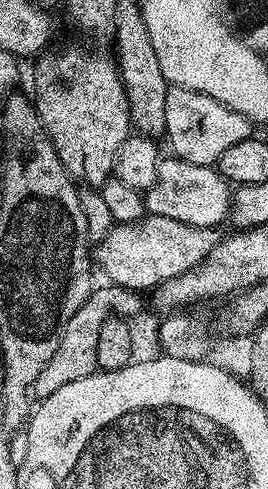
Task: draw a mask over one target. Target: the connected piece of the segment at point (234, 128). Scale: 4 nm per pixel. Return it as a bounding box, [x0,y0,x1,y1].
[164,86,252,167]

